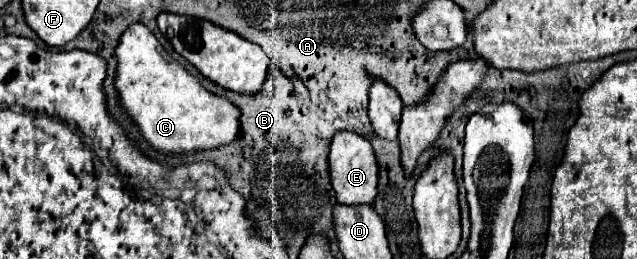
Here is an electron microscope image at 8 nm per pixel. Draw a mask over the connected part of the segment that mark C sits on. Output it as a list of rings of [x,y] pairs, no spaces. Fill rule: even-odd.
[[[135,22],[121,34],[115,56],[119,106],[155,150],[163,154],[213,150],[221,144],[229,144],[237,136],[239,110],[225,98],[207,92],[197,78],[187,74],[187,70],[163,50],[145,24]]]

